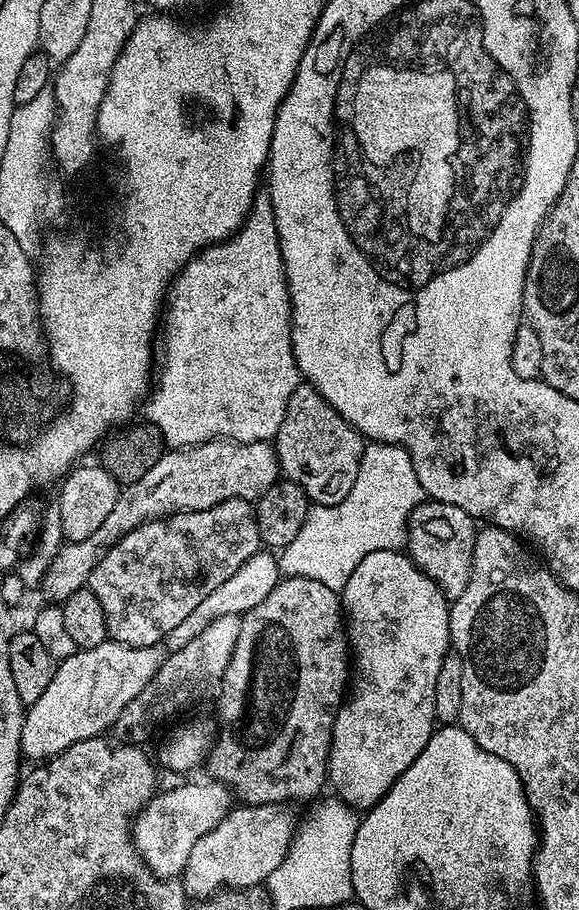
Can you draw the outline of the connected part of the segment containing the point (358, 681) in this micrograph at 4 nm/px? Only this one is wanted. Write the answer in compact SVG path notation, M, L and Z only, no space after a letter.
M395 548L374 550L374 554L366 554L366 558L362 558L362 562L358 562L358 566L354 566L354 574L350 574L350 578L342 590L342 611L346 617L346 635L350 641L350 652L354 657L354 671L350 676L350 691L334 718L332 745L328 755L327 783L331 787L333 784L340 791L337 792L339 799L345 800L354 809L373 808L387 794L396 779L408 769L410 762L414 762L414 758L418 758L418 754L422 754L426 742L430 742L434 725L437 723L434 710L434 686L438 686L438 670L442 670L442 662L450 654L449 607L450 601L442 589L421 568L416 566L411 556Z

